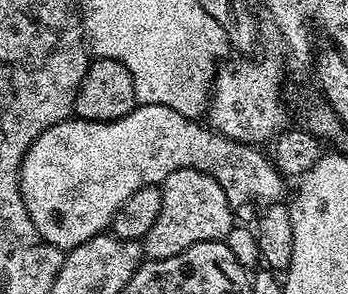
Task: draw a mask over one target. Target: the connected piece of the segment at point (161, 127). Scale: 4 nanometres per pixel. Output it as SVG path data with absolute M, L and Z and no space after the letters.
M136 104L129 115L116 121L68 119L50 125L32 141L17 174L25 211L29 211L33 227L37 227L37 231L53 247L64 251L77 247L104 232L121 203L125 203L133 191L150 185L162 186L175 169L196 169L217 179L225 191L225 199L232 213L243 223L247 223L250 217L251 220L258 218L263 210L284 200L285 178L275 170L264 152L253 145L241 145L233 138L225 137L206 124L199 123L198 120L181 115L181 111L173 111L173 107Z

